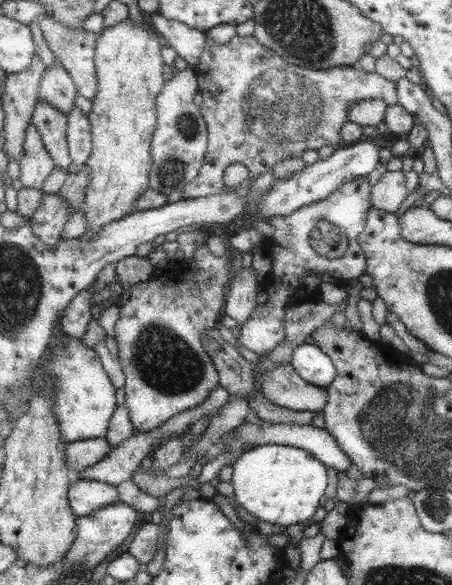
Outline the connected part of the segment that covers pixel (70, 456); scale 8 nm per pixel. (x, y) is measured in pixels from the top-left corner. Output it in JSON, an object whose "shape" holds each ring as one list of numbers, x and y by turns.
{"shape":[[103,438,86,439,66,443,65,461,75,475,91,465,97,464,110,449,110,445]]}

